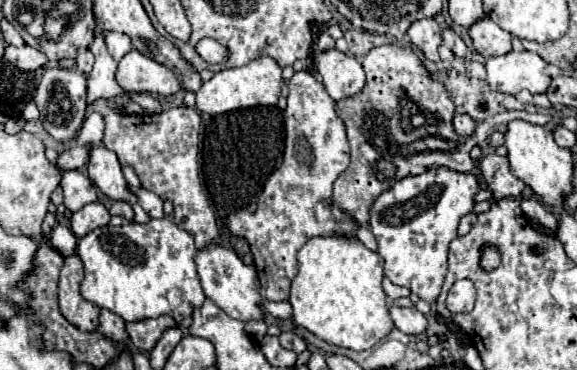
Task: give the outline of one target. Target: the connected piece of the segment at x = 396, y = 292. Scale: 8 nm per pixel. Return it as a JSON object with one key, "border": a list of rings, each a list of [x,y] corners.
{"border":[[[384,278],[384,292],[386,292],[390,298],[402,298],[402,296],[410,296],[410,290],[408,290],[408,288],[396,286],[396,284],[392,284],[388,278]]]}

